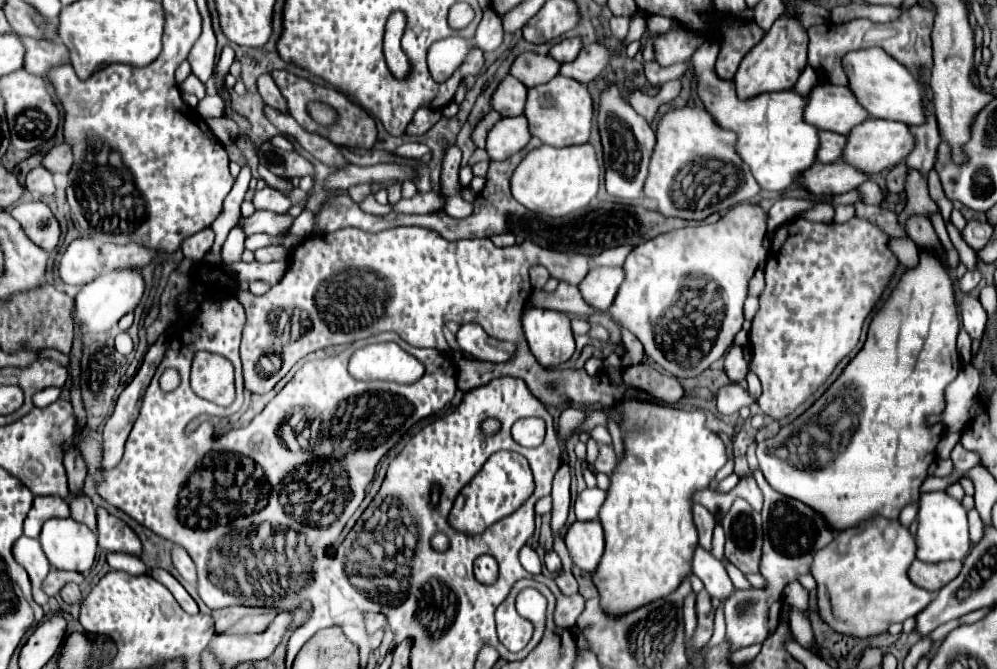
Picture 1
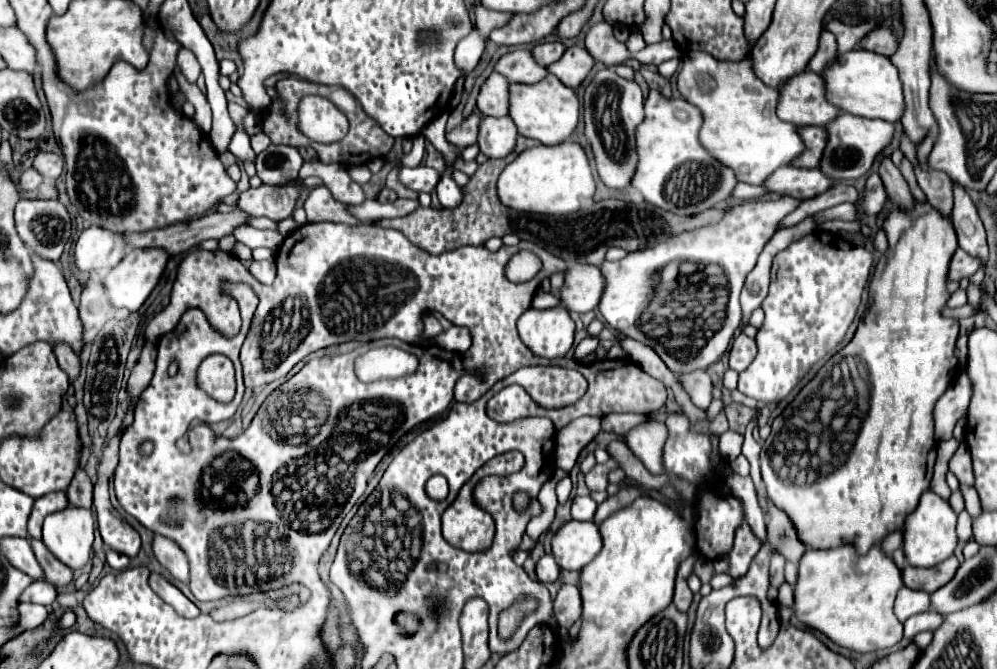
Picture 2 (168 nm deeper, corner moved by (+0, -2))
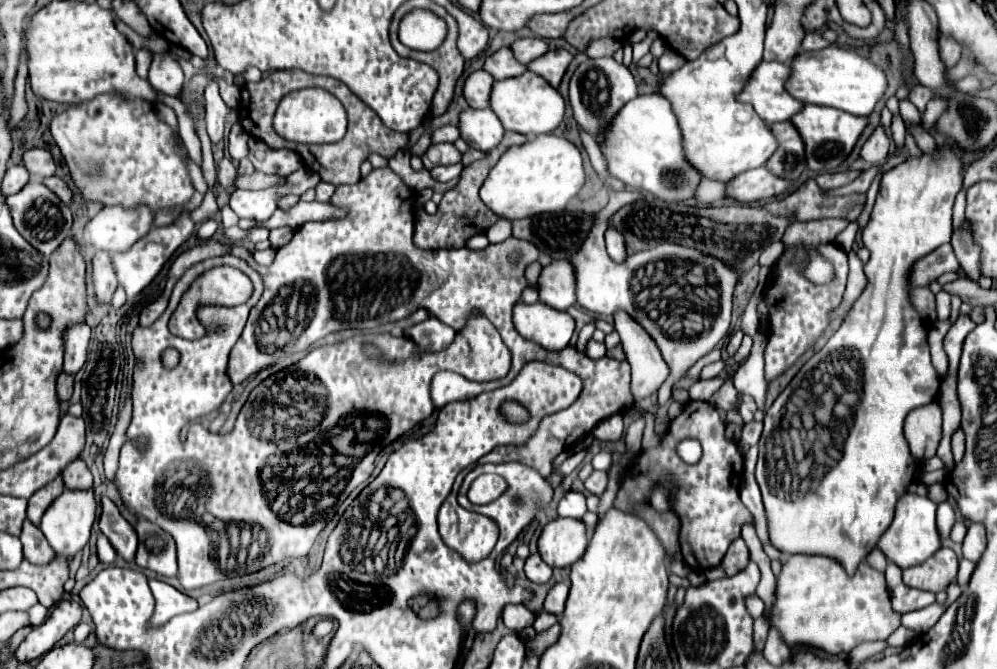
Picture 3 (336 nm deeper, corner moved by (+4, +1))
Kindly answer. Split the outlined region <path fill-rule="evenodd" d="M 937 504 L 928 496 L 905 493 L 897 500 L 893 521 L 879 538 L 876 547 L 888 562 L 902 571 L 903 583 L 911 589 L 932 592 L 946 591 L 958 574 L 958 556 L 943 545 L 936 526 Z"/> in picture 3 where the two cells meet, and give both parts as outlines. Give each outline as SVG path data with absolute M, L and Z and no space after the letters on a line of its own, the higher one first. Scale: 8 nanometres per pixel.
M905 493L897 500L893 521L879 538L876 547L885 555L888 562L901 571L921 564L941 549L943 542L939 538L936 526L937 504L928 496Z
M941 545L925 562L902 571L903 583L911 589L932 592L937 595L946 591L958 574L958 556L953 549Z

